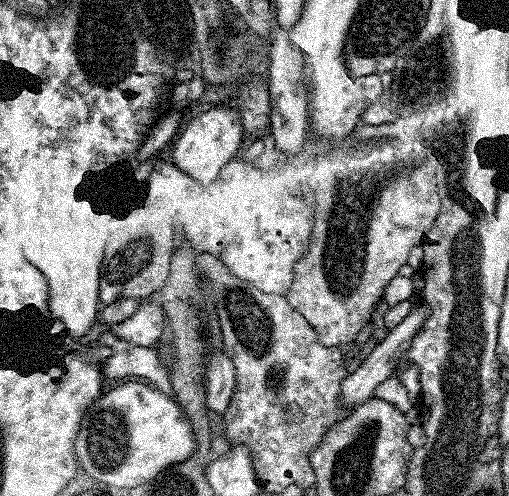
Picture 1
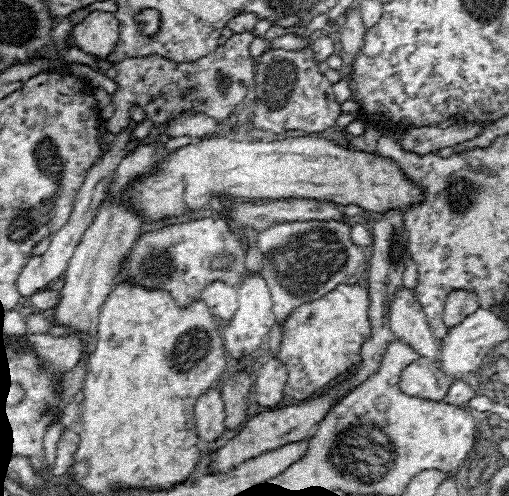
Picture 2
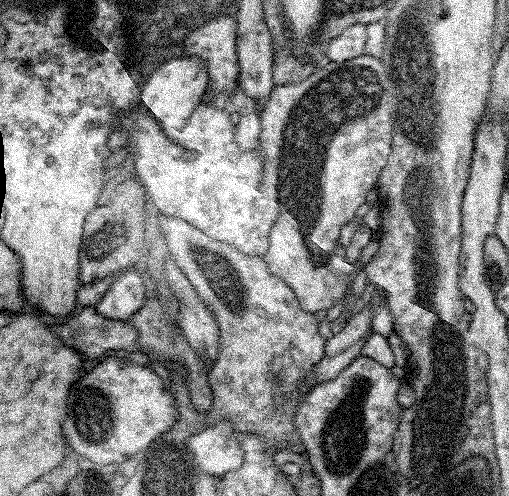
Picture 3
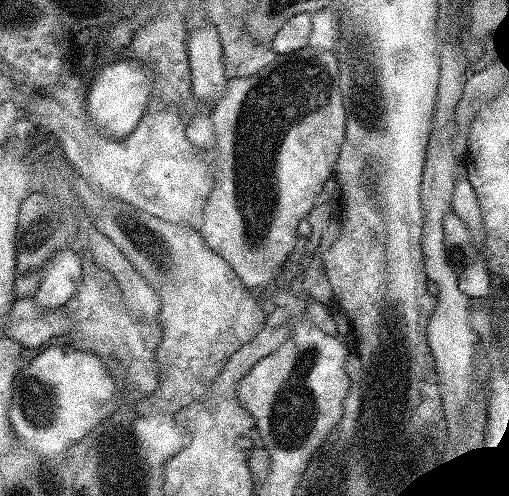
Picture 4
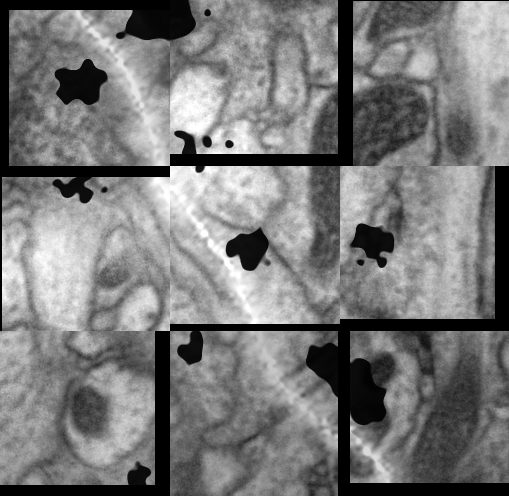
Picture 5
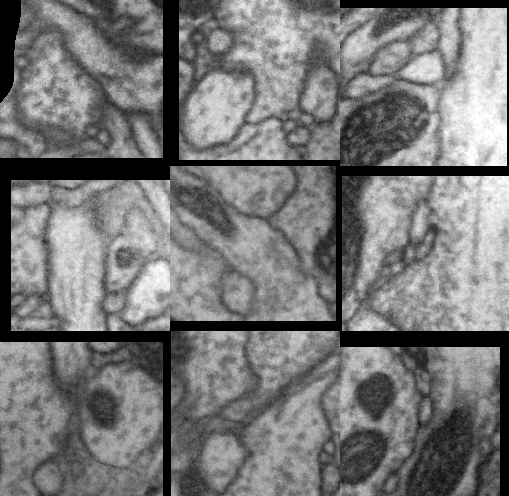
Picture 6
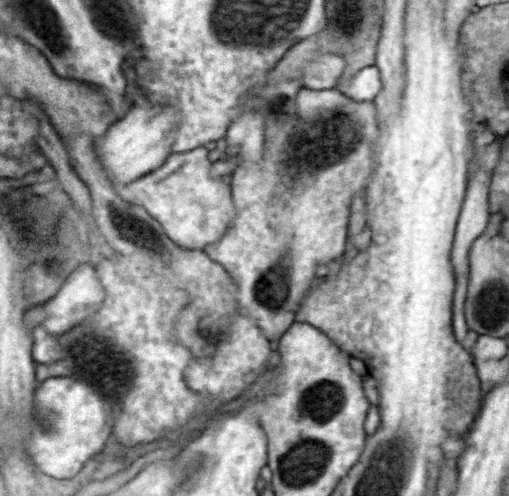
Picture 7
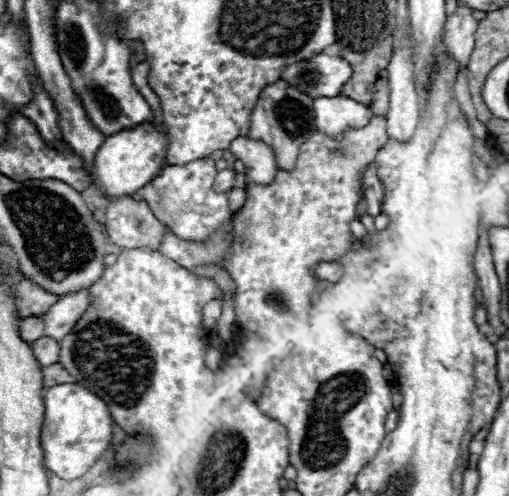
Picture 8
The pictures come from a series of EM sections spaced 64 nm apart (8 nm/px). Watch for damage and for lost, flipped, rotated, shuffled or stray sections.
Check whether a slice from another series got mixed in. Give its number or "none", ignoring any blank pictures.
2

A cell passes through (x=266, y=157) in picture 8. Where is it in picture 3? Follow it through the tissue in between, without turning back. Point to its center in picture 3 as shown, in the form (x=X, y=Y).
(x=256, y=49)

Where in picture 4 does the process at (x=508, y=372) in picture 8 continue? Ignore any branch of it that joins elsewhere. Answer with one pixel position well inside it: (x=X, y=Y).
(x=475, y=283)

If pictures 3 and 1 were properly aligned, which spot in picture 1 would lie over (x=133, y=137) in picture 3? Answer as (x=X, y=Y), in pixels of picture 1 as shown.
(x=140, y=168)

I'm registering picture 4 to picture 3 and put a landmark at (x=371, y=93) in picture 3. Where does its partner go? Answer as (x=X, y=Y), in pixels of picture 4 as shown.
(x=321, y=82)

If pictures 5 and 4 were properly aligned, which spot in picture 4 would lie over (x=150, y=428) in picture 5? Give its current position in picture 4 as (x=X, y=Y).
(x=97, y=413)

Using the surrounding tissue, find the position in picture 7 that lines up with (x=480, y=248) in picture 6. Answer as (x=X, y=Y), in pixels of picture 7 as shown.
(x=414, y=260)

